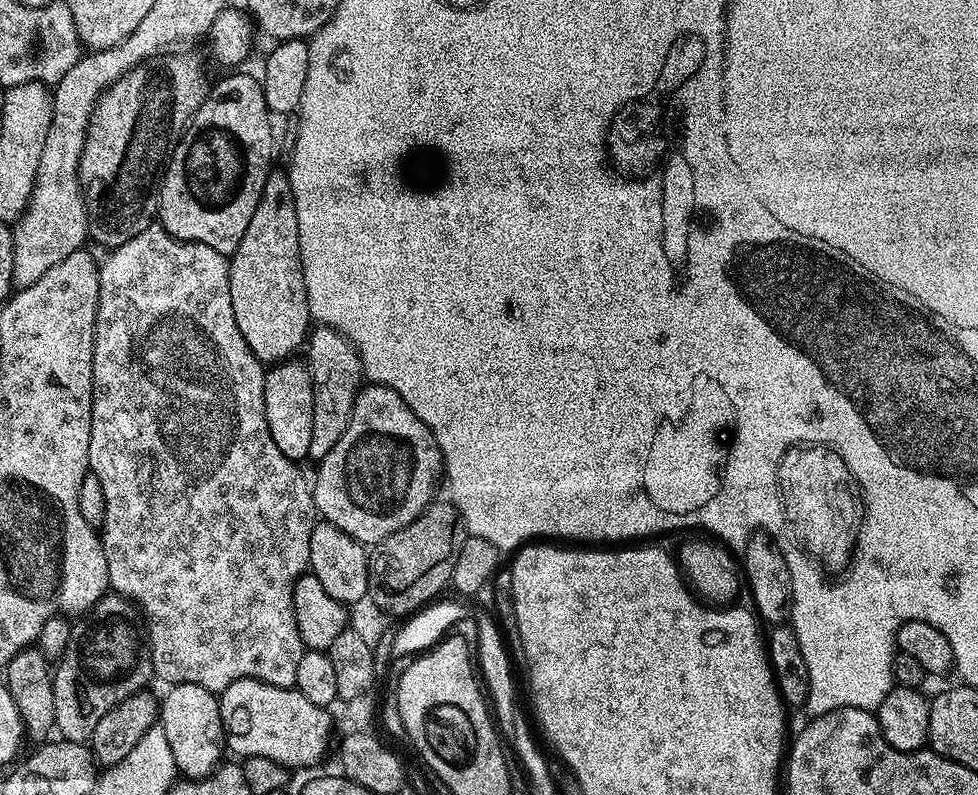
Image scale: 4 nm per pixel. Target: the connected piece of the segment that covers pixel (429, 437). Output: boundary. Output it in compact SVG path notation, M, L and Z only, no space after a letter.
M369 383L356 395L354 410L342 438L338 438L334 450L319 461L317 468L320 469L316 472L316 480L314 476L312 489L316 511L327 523L338 526L338 530L350 534L350 538L359 544L375 546L390 534L402 530L402 526L416 519L433 503L435 496L432 495L436 492L436 483L439 480L441 483L443 466L444 456L426 422L422 422L422 418L394 394L394 390Z

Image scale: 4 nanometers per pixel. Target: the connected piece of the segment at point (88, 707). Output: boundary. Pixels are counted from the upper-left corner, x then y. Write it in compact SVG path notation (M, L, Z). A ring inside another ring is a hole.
M106 594L81 620L84 620L81 624L72 624L70 642L66 642L52 673L55 731L76 744L85 743L91 737L106 710L118 706L118 702L135 692L145 691L149 687L148 679L154 676L146 620L131 599Z

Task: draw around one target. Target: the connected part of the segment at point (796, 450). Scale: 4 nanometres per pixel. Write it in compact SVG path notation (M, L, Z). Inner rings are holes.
M809 444L789 448L788 453L780 459L776 483L780 490L783 519L791 531L792 528L796 531L797 538L801 540L797 541L803 545L808 555L819 561L829 573L843 573L849 567L852 553L856 551L856 539L860 533L862 519L862 497L846 462L842 462L836 449L831 446Z

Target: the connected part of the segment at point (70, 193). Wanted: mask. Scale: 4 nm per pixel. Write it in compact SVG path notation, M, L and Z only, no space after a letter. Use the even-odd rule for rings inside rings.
M134 30L118 46L110 46L99 50L89 51L81 55L80 61L54 85L52 92L52 125L50 134L46 134L46 146L42 150L42 162L38 162L38 178L34 186L34 194L28 203L28 210L20 215L12 228L14 242L14 278L13 285L17 289L29 288L46 270L51 270L67 258L69 254L81 251L89 239L88 208L84 204L84 189L80 187L80 155L84 150L84 141L88 137L88 123L92 118L92 111L96 103L104 95L105 88L111 88L120 77L127 75L132 68L139 68L145 62L151 61L150 54L142 54L140 48L140 31Z

